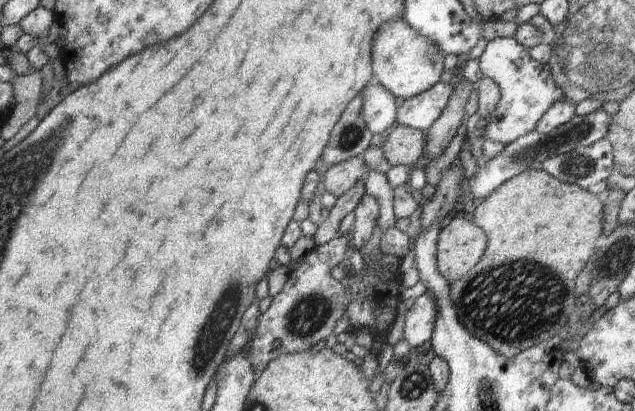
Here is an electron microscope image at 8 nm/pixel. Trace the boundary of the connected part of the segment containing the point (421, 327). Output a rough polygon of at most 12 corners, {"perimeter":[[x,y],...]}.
{"perimeter":[[426,293],[406,312],[402,339],[431,340],[437,303]]}

